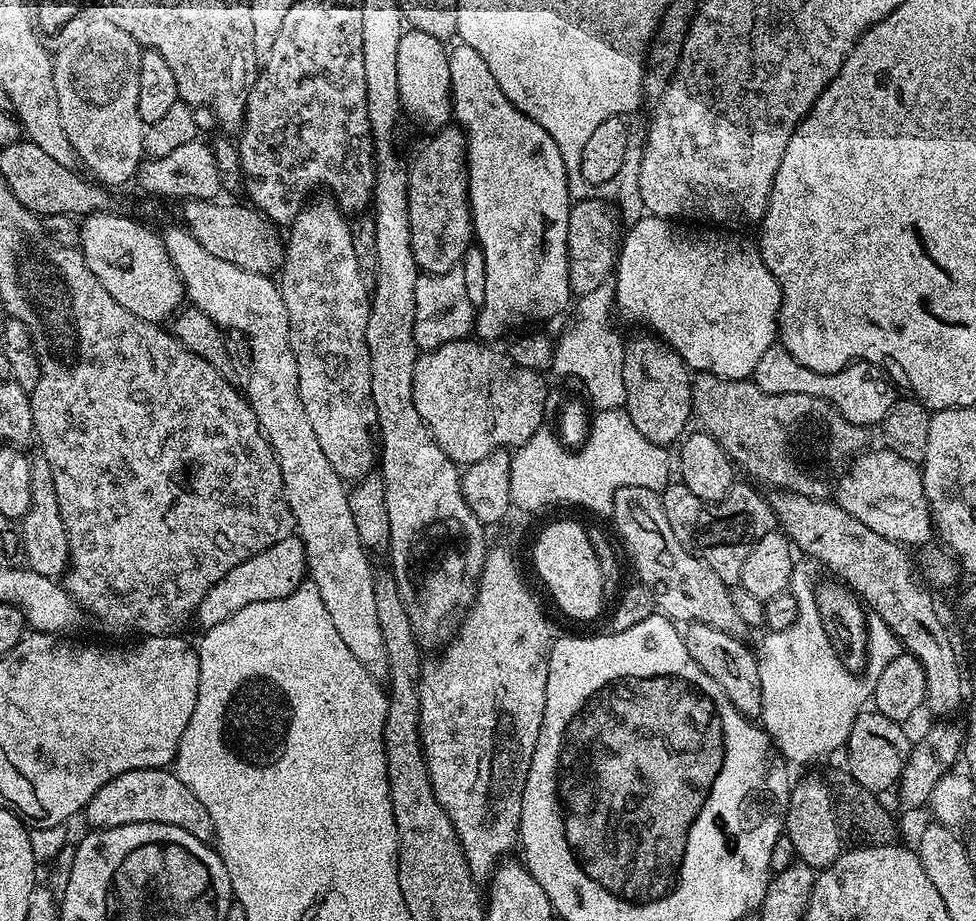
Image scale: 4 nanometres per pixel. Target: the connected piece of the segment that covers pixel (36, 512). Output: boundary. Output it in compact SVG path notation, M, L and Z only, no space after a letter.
M42 454L31 457L30 510L19 525L22 556L33 572L53 578L63 577L68 567L68 535L58 510L58 493L54 490L54 474L50 474L50 462Z

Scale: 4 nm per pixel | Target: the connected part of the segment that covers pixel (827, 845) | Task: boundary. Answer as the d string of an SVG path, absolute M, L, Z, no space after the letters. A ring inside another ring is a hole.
M808 776L791 785L784 832L790 842L794 842L794 850L801 864L808 864L814 870L823 870L840 858L842 837L836 821L836 806L832 789L825 781L823 784L818 777Z

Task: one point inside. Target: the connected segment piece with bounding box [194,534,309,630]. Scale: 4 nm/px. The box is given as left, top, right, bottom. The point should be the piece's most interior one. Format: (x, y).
(272, 574)

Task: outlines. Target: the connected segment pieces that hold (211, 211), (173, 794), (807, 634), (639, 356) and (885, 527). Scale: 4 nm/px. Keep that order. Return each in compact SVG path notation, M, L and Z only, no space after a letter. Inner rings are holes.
M186 200L183 227L214 258L223 258L234 266L242 266L242 270L257 272L263 276L279 273L284 267L285 241L278 233L277 225L255 207L244 204L220 204L214 200Z
M143 768L118 774L118 778L106 782L106 786L90 798L82 816L96 830L131 824L169 824L205 842L211 841L216 834L206 806L202 806L202 802L194 798L194 790L190 790L190 786L186 786L186 782L178 779L175 771L168 768Z
M807 563L792 569L790 591L798 602L798 618L787 630L768 632L758 647L762 678L759 719L773 745L789 765L808 764L845 747L848 735L866 704L866 688L832 646L816 605L816 588Z
M655 334L636 336L628 340L625 350L623 381L626 398L623 407L630 422L638 426L642 438L661 446L672 446L685 435L688 419L693 419L692 381L693 373L686 361Z
M883 446L877 448L877 452L859 453L843 469L844 477L836 488L835 503L846 510L846 514L854 514L858 522L870 526L874 534L882 534L882 538L890 538L901 546L926 543L931 536L933 539L934 525L921 469Z

